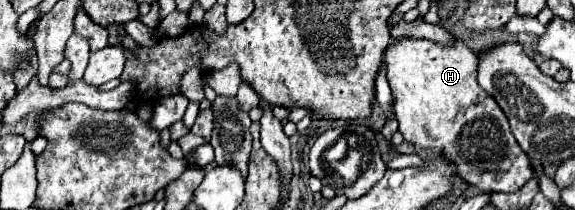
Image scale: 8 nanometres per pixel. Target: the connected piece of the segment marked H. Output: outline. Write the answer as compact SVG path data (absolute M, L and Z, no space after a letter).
M403 38L387 46L385 68L387 82L393 92L399 132L407 142L417 148L431 148L445 154L455 164L459 178L463 178L471 186L477 186L481 192L517 192L533 178L529 156L519 150L519 144L509 130L507 116L497 106L497 102L479 86L477 54L467 48L465 42L455 40L451 46L441 46L425 38Z

